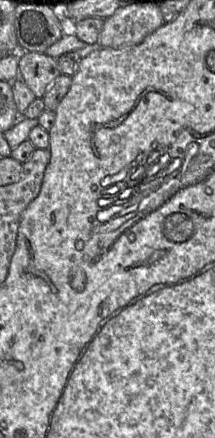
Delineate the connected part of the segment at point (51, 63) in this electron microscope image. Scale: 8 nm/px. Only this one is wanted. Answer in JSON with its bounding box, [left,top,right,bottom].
[18,52,61,98]

